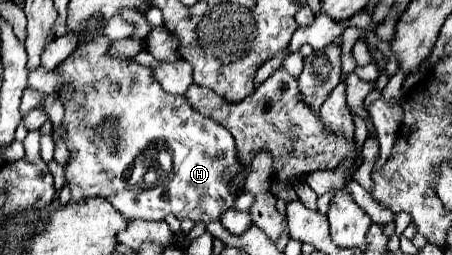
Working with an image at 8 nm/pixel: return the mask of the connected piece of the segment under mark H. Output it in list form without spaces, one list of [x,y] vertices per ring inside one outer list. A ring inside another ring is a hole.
[[[97,35],[93,41],[81,41],[55,71],[63,77],[63,89],[71,89],[65,101],[65,117],[53,137],[63,139],[71,153],[65,165],[65,183],[75,203],[105,197],[127,219],[161,221],[173,213],[181,221],[193,219],[203,223],[219,221],[221,213],[233,207],[237,193],[229,187],[245,173],[243,163],[237,159],[233,135],[223,125],[197,113],[185,97],[165,93],[159,81],[153,79],[151,67],[111,57],[111,41]],[[137,167],[143,169],[141,175],[135,175]]]

